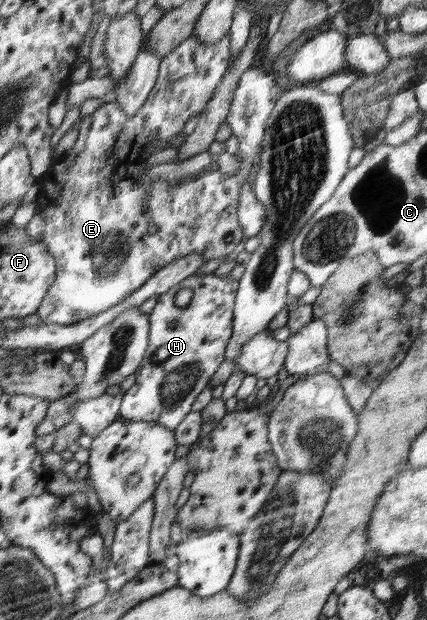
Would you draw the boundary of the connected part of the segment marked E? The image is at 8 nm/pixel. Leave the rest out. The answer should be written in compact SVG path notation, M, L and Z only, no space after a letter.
M229 34L211 45L190 37L160 60L154 88L135 115L127 117L115 100L108 98L101 109L81 120L77 140L66 156L71 164L63 167L67 180L57 198L59 202L43 204L43 201L35 201L36 214L47 219L40 239L58 260L58 281L54 282L37 310L43 323L68 325L105 312L125 301L158 270L178 258L201 254L205 263L215 259L225 262L225 256L235 250L243 236L238 222L238 200L243 183L253 175L252 165L243 164L237 174L229 176L229 186L223 188L189 188L189 192L177 192L175 188L157 188L167 184L164 180L152 182L145 188L135 182L147 170L143 169L151 155L145 152L147 142L165 142L177 136L193 114L199 116L197 112L206 109L205 104L212 100L213 92L228 71L229 48Z

